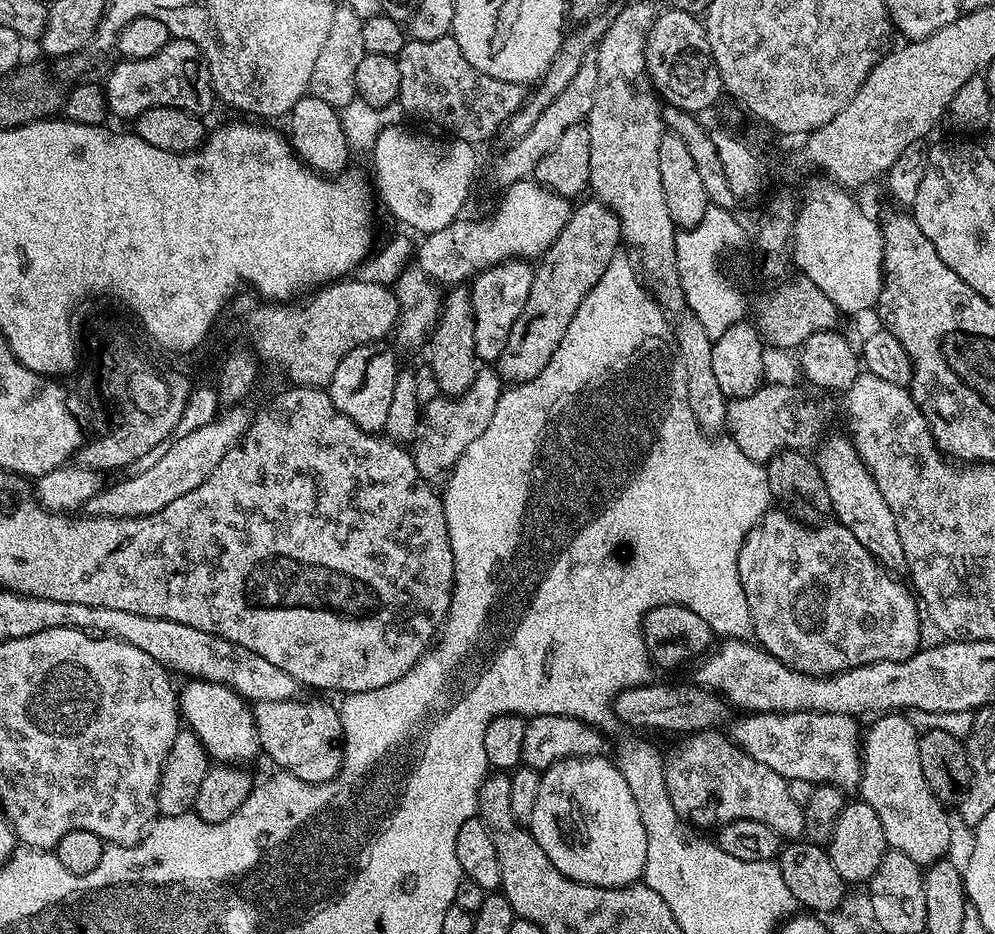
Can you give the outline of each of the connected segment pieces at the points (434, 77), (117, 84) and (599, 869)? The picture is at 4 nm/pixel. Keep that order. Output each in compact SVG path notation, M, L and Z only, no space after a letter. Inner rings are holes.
M451 34L442 38L434 38L434 42L405 39L402 50L395 56L398 62L400 80L399 102L405 113L416 120L429 120L437 124L449 137L465 140L473 146L480 146L483 140L488 140L496 131L503 129L516 111L524 106L526 88L523 84L502 82L498 78L490 78L490 74L482 74L470 62L466 62L466 54L458 50L458 42Z
M169 39L152 58L121 59L118 62L102 80L108 111L113 117L132 122L151 107L177 107L178 110L199 113L203 104L213 103L208 64L198 46L188 39Z
M604 754L599 756L571 756L562 762L558 762L552 768L543 769L540 797L532 811L530 831L538 842L538 846L542 846L542 850L546 850L546 858L550 858L550 862L554 862L554 866L558 866L558 870L562 870L562 874L566 874L571 880L577 880L583 884L593 884L599 888L624 888L627 884L637 883L644 875L646 826L642 826L642 818L638 814L637 804L634 803L634 794L630 794L630 786L626 786L626 778L622 778L619 767L613 761L611 764L606 757L607 755Z

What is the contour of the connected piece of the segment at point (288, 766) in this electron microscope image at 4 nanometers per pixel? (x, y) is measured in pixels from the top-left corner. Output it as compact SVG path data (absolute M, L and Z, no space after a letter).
M283 700L262 702L254 708L256 733L263 755L268 755L279 771L294 774L302 782L324 784L333 780L344 765L344 731L340 713L320 700Z

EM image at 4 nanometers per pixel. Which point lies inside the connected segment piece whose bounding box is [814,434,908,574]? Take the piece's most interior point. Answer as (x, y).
(857, 504)

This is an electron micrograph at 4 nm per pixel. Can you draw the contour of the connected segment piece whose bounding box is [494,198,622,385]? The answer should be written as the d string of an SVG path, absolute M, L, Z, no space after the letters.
M588 199L580 202L585 204L580 204L577 208L575 205L571 209L566 226L562 226L562 234L558 234L558 238L554 238L554 242L544 251L544 255L539 257L534 268L534 282L530 286L530 298L526 298L526 306L522 306L522 314L518 314L518 322L514 322L510 330L510 338L506 338L506 350L502 350L500 357L494 361L501 381L509 385L525 384L530 378L538 378L538 374L542 374L546 362L550 362L550 357L554 355L554 350L558 350L558 342L562 342L574 314L578 314L582 298L586 298L586 294L594 290L598 278L606 274L606 266L610 266L610 262L618 255L619 248L616 247L621 247L622 244L618 218L601 200Z

